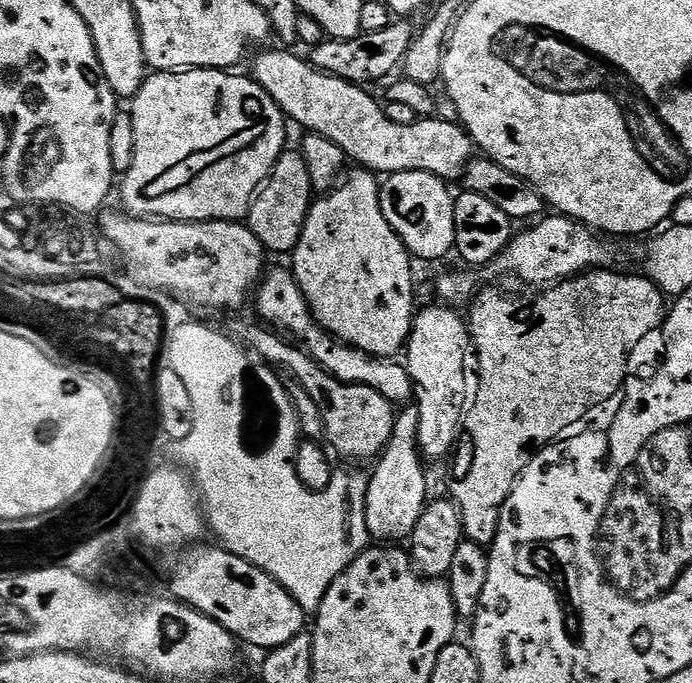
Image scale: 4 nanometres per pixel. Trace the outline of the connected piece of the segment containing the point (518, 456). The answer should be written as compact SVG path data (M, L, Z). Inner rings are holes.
M589 270L581 272L578 276L572 276L568 280L561 280L559 284L545 287L544 292L537 300L532 300L529 304L523 304L520 300L515 300L512 296L503 296L496 288L488 288L485 292L477 291L471 301L472 320L470 316L470 340L474 345L474 360L480 363L480 385L475 385L474 399L469 403L466 410L466 436L470 438L472 448L468 449L459 445L453 453L450 462L449 497L457 510L460 511L464 535L467 539L476 544L491 546L496 537L498 522L500 521L501 507L505 504L506 498L512 492L513 485L519 480L521 473L533 458L534 453L543 445L548 437L552 437L564 424L571 424L576 417L588 409L589 405L596 404L596 401L604 400L608 393L612 393L616 385L620 383L621 372L624 372L624 362L630 358L631 351L641 347L644 340L652 331L659 329L666 319L666 297L660 291L659 286L653 280L648 279L643 274L637 276L627 276L624 272L617 270Z

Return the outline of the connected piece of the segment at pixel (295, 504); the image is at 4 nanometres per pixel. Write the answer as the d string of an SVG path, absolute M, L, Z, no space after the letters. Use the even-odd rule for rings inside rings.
M184 324L181 328L174 329L173 332L171 329L166 340L166 359L176 366L174 374L182 378L182 383L186 385L186 391L190 394L190 402L194 406L194 430L190 430L186 440L177 445L174 456L190 477L202 501L202 511L207 527L220 539L217 541L229 552L234 553L238 558L246 558L254 566L258 566L266 574L273 576L282 586L286 586L294 602L298 602L298 606L302 606L305 613L315 613L326 590L330 590L334 578L338 578L338 574L342 574L342 570L346 570L346 566L352 561L352 552L348 552L348 544L344 544L344 524L348 524L348 528L356 528L356 524L360 524L360 516L366 517L366 510L360 512L360 492L340 492L335 486L328 488L325 492L311 492L306 486L302 486L296 469L296 451L301 446L302 435L286 384L272 373L275 371L265 361L253 355L231 335L223 336L222 333L215 332L214 329L207 328L204 324Z

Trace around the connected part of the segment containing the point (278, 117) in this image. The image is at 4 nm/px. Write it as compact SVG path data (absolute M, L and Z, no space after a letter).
M185 68L179 72L156 72L149 75L144 81L144 85L138 90L138 94L131 97L130 115L134 122L134 162L128 172L123 173L121 182L118 184L118 196L123 211L137 218L155 218L157 220L235 220L243 221L252 202L262 185L267 181L268 175L272 173L272 168L278 162L278 158L285 152L284 144L284 124L286 117L282 109L258 86L255 80L244 76L232 76L231 71L219 68Z

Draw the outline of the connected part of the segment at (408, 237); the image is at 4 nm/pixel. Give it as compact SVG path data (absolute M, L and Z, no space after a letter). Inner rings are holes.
M426 172L394 173L381 183L382 214L386 214L386 222L390 222L400 241L417 261L440 260L447 252L451 253L455 249L456 201L453 193L448 193L447 186L439 176Z

